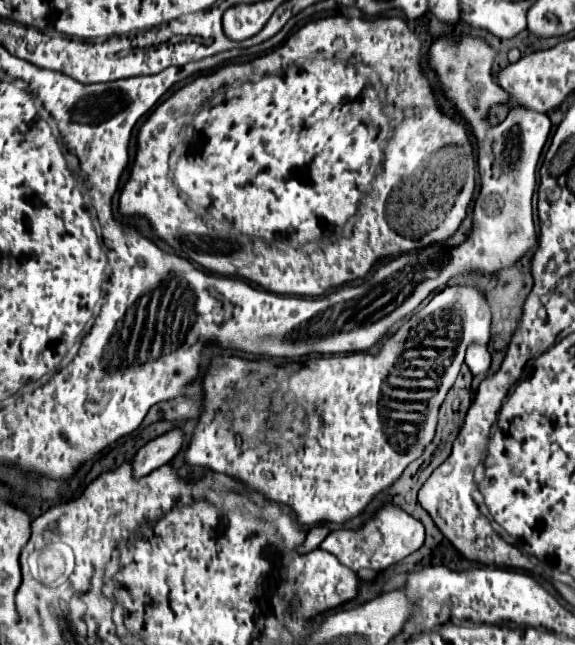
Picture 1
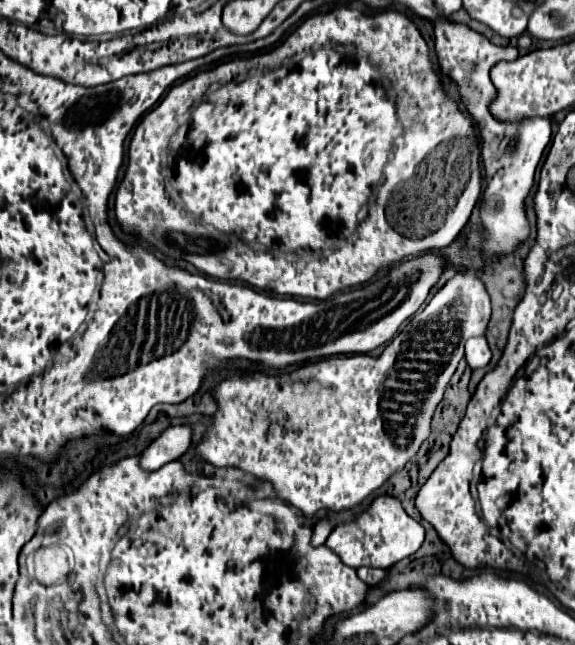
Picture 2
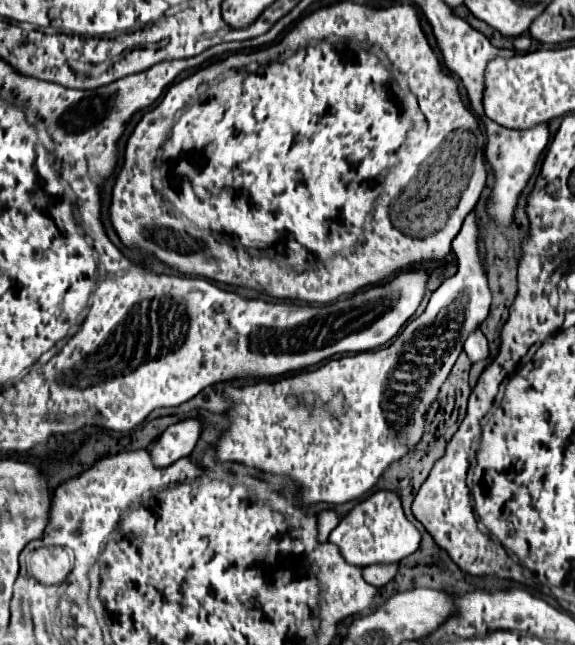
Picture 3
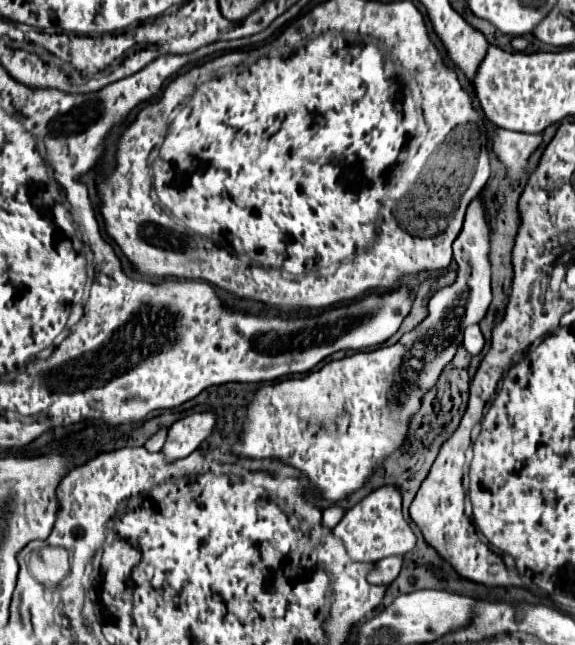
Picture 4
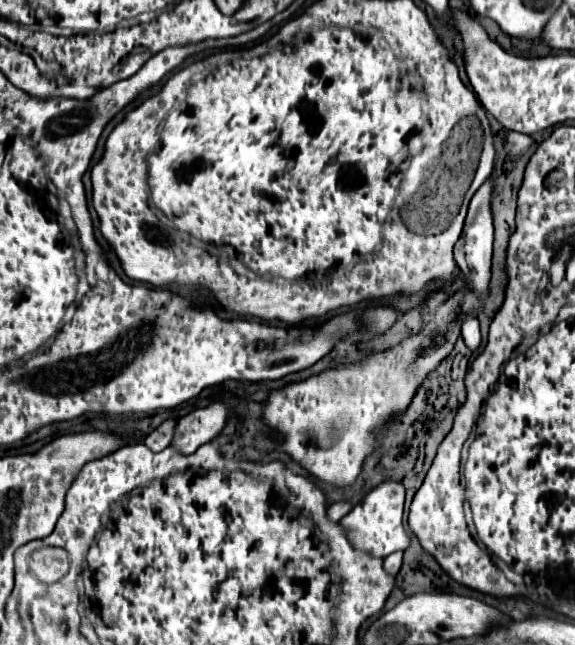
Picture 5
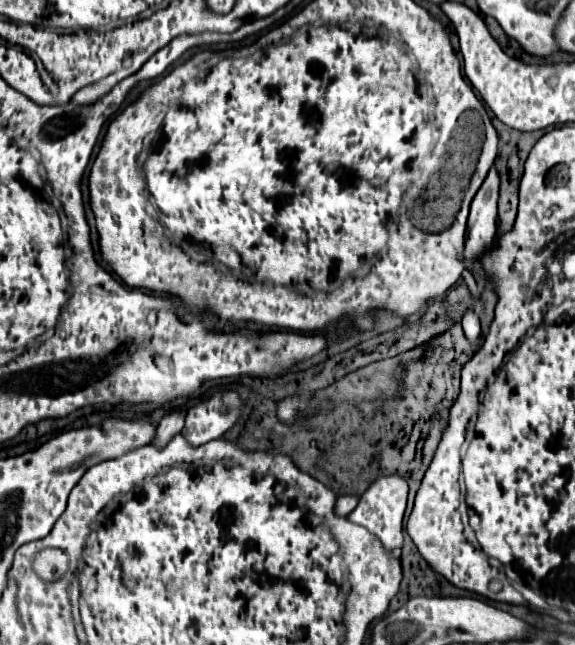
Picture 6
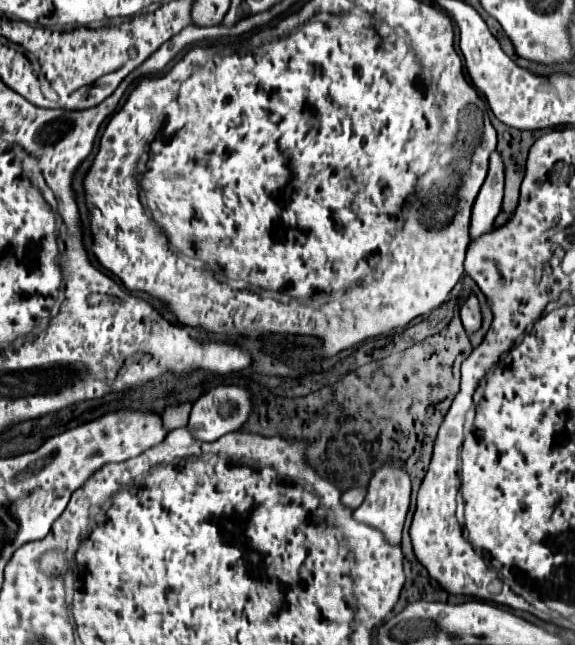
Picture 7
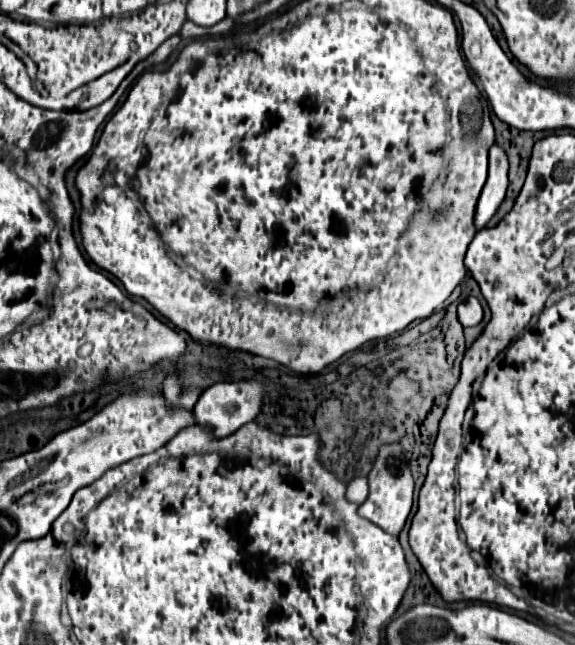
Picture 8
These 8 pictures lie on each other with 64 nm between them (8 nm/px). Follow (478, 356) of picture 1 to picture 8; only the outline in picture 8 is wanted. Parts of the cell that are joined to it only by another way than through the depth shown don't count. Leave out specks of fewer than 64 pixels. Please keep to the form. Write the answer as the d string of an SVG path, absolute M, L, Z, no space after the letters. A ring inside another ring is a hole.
M470 296L466 302L462 302L458 306L458 320L464 328L466 326L478 326L482 322L482 306L480 306L478 298Z

